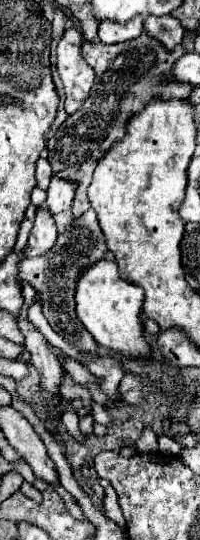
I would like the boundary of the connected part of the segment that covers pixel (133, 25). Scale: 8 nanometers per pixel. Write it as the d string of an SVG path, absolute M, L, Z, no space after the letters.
M136 16L132 20L128 20L126 24L116 24L110 20L104 20L98 26L98 38L102 44L120 44L120 42L128 42L138 38L144 32L142 28L142 18Z

